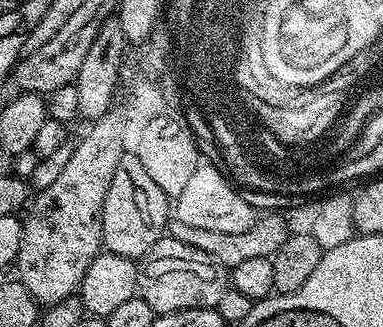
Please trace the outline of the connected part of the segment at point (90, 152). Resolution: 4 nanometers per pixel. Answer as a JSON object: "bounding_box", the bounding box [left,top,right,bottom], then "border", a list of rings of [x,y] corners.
{"bounding_box":[16,111,127,307],"border":[[[110,111],[90,125],[93,126],[86,131],[85,138],[73,145],[71,159],[67,159],[67,167],[63,167],[59,179],[32,198],[23,217],[23,243],[19,243],[16,276],[41,307],[74,296],[81,288],[87,267],[91,267],[91,259],[103,249],[103,199],[107,199],[107,187],[115,179],[119,159],[127,153],[127,123],[117,111]]]}

